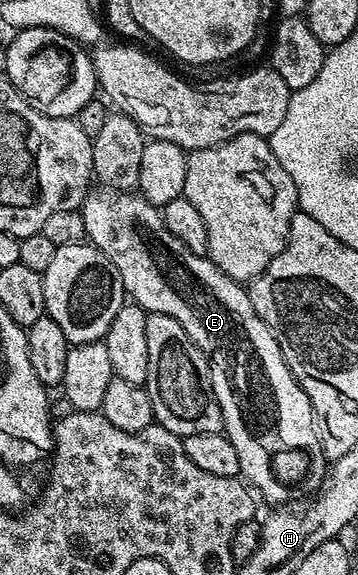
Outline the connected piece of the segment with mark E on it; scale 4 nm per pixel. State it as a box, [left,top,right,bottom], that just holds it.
[79,189,326,502]

